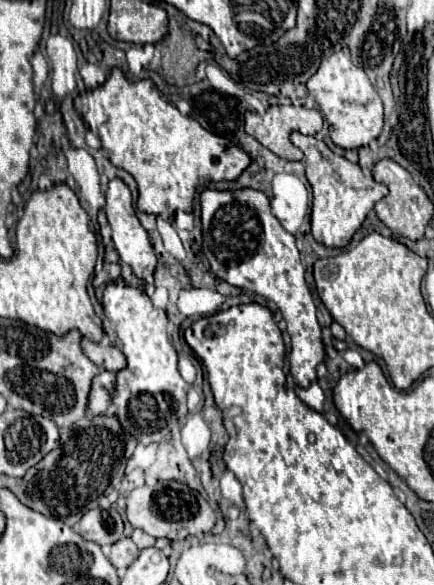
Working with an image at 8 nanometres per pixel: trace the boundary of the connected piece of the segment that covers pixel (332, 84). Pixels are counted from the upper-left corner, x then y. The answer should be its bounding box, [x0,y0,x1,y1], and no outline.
[306,49,382,149]

